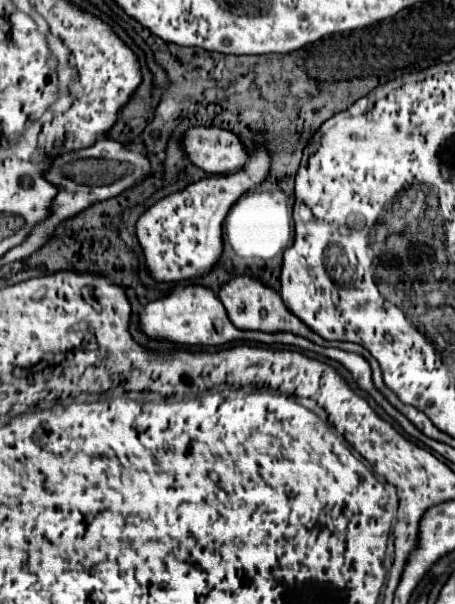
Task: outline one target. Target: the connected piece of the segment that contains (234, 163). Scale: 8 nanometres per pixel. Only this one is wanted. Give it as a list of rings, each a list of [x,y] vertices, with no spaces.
[[[191,127],[183,147],[189,159],[207,173],[235,173],[249,161],[249,151],[239,135],[219,127]]]

